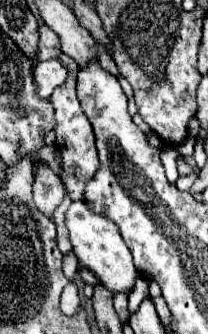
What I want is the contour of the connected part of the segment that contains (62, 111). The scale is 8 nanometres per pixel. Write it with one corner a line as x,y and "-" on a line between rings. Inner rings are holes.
59,55
59,59
63,61
63,65
69,67
69,79
61,87
57,87
51,95
51,103
55,107
55,119
57,119
57,127
55,127
57,145
59,145
57,149
59,149
61,159
63,159
63,183
65,183
65,189
67,189
69,197
71,199
83,199
83,189
85,189
87,181
99,169
99,157
97,157
97,149
95,149
93,127
91,127
89,119
83,115
81,103
79,103
77,93
75,93
79,67
67,55

